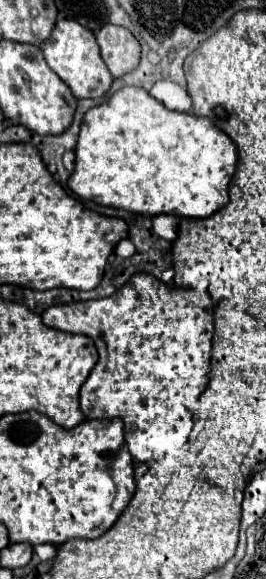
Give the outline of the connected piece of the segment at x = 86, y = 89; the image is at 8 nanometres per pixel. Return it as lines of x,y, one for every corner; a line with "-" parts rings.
66,18
58,20
50,38
40,44
40,50
44,52
48,66
60,76
62,82
68,84
68,88
76,98
100,98
110,88
112,76
100,58
94,34
84,26
80,26
78,22

